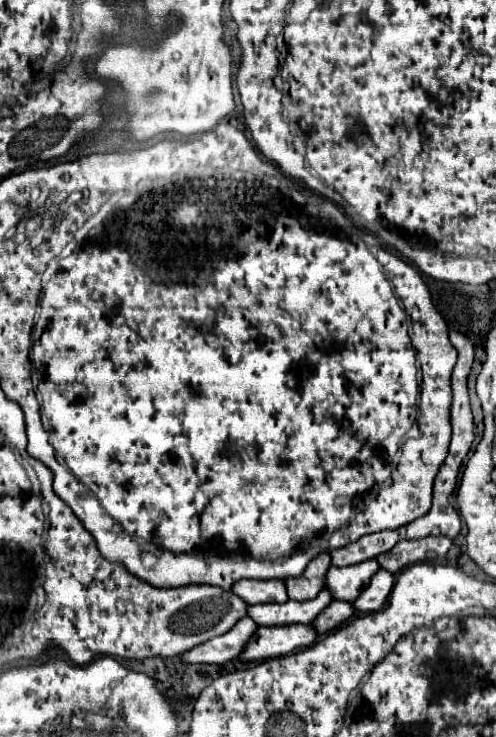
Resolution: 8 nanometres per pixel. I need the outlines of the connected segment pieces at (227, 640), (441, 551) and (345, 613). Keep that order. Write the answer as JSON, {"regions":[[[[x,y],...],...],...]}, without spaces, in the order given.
{"regions":[[[[242,617],[228,633],[214,637],[194,649],[190,649],[188,653],[182,655],[182,663],[216,663],[216,665],[224,665],[228,661],[234,661],[242,649],[244,643],[254,635],[254,629],[258,629],[254,625],[254,621],[250,621],[250,617]]],[[[448,537],[406,539],[406,541],[398,541],[398,545],[394,545],[388,553],[376,557],[376,561],[378,561],[380,569],[386,569],[388,573],[394,575],[408,565],[442,559],[448,553],[450,545],[452,545],[452,541]]],[[[332,601],[332,603],[312,621],[312,627],[316,629],[318,635],[326,635],[326,633],[334,631],[338,625],[342,625],[344,621],[348,621],[352,615],[354,615],[354,611],[350,609],[350,603]]]]}

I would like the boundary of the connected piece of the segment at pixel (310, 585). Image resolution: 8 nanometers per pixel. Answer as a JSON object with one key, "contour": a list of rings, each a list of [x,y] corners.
{"contour":[[[318,553],[300,577],[284,579],[288,597],[294,599],[294,601],[314,599],[318,595],[318,591],[322,591],[322,581],[324,581],[324,575],[326,575],[328,567],[330,567],[330,555],[328,553]]]}

